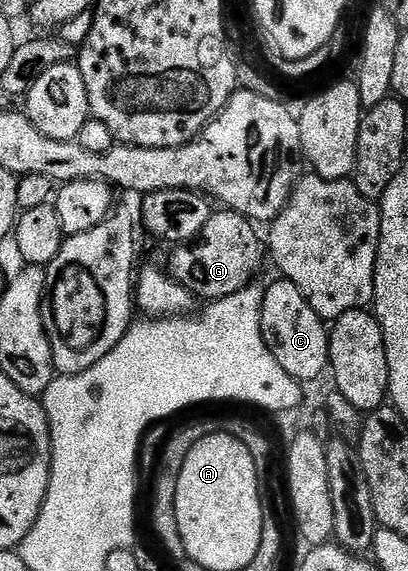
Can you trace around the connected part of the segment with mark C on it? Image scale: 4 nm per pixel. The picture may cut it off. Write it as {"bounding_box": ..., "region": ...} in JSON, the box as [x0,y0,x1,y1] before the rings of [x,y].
{"bounding_box":[260,279,330,382],"region":[[[277,279],[265,285],[260,314],[264,342],[268,350],[272,350],[272,358],[280,362],[284,374],[299,382],[318,380],[322,375],[327,375],[330,366],[330,328],[327,321],[322,320],[316,310],[312,310],[308,298],[304,298],[296,282]]]}

